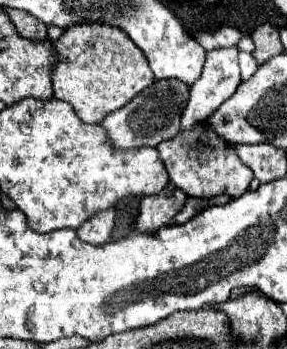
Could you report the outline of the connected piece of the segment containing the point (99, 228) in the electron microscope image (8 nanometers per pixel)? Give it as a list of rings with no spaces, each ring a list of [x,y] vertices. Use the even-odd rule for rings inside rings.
[[[102,210],[100,214],[92,216],[88,222],[84,222],[76,234],[82,242],[88,242],[92,246],[102,246],[108,242],[110,234],[112,234],[112,228],[114,228],[114,210]]]

